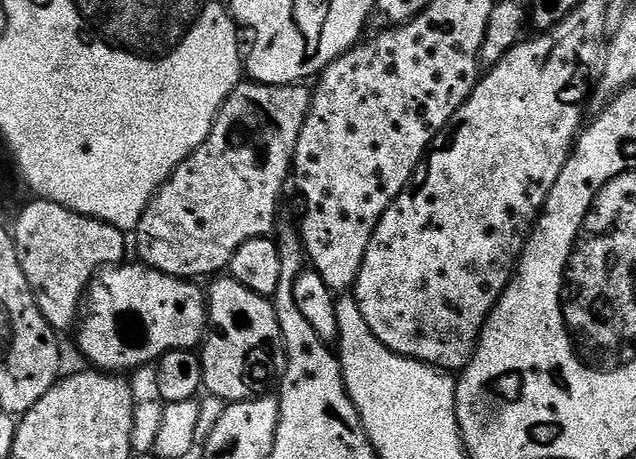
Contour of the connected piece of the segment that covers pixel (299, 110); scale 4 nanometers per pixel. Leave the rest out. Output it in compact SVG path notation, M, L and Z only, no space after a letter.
M255 81L241 82L236 87L230 97L220 107L220 112L216 114L216 123L210 129L206 141L198 148L192 156L186 161L182 161L176 166L176 172L172 174L167 183L160 186L154 198L148 202L148 207L142 213L140 223L135 229L134 238L136 238L136 251L139 262L145 267L152 267L156 271L161 271L167 275L174 275L177 279L187 279L189 281L199 280L199 275L212 275L223 272L228 263L238 253L242 245L251 239L263 239L271 236L272 226L276 223L276 210L280 207L280 194L284 191L284 182L289 182L290 172L293 170L292 159L296 155L296 146L298 137L302 133L302 125L308 116L308 110L312 107L312 91L304 85L289 85L286 87L268 87L264 83Z

